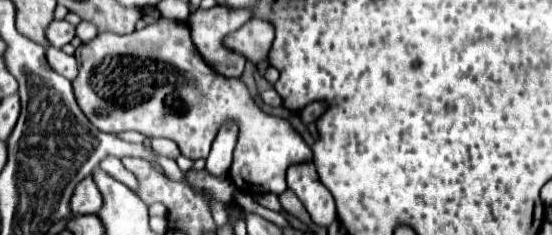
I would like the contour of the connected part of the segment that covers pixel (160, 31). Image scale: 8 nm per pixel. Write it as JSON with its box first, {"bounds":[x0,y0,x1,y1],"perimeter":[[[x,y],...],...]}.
{"bounds":[73,17,311,193],"perimeter":[[[161,17],[155,23],[149,23],[141,31],[129,35],[101,33],[97,39],[83,43],[75,51],[79,73],[73,79],[73,93],[77,95],[77,105],[85,111],[85,117],[105,133],[121,131],[139,131],[145,137],[167,137],[173,139],[181,155],[187,159],[207,159],[209,149],[217,137],[217,131],[223,123],[233,121],[239,127],[237,143],[233,149],[233,163],[229,167],[229,179],[233,185],[247,193],[249,185],[257,185],[261,191],[283,193],[287,189],[285,171],[293,163],[309,161],[311,149],[299,137],[299,133],[281,117],[263,113],[251,99],[247,87],[239,79],[225,79],[215,75],[197,53],[197,47],[191,39],[189,25],[185,21],[173,21]]]}

